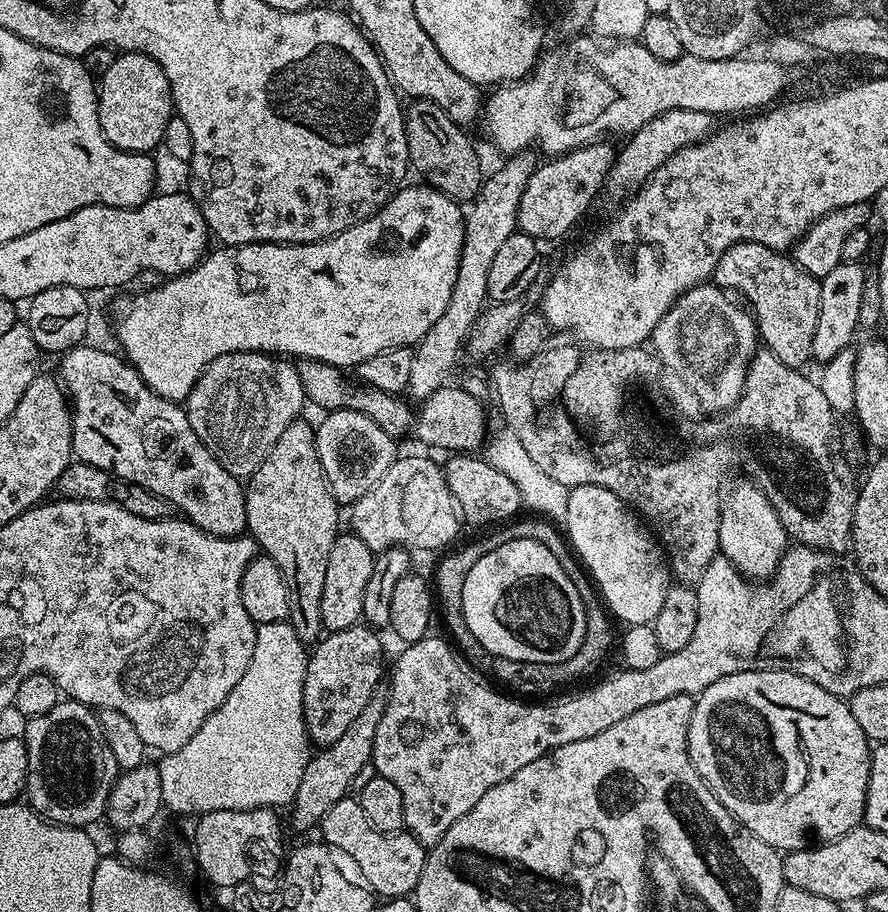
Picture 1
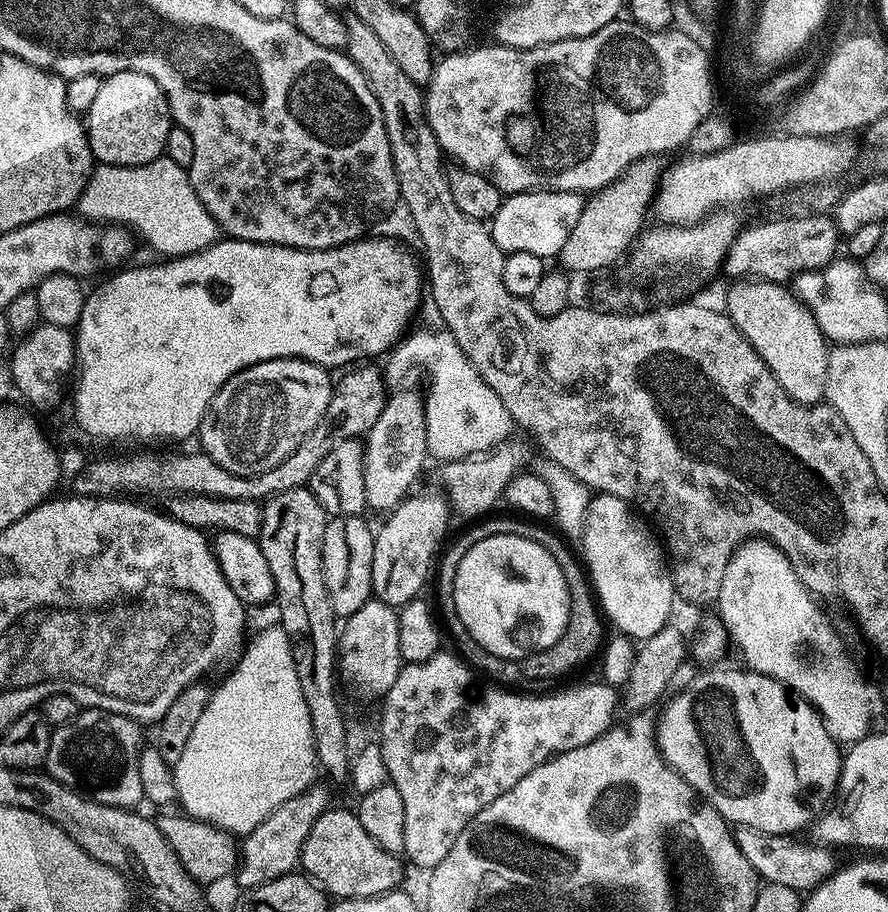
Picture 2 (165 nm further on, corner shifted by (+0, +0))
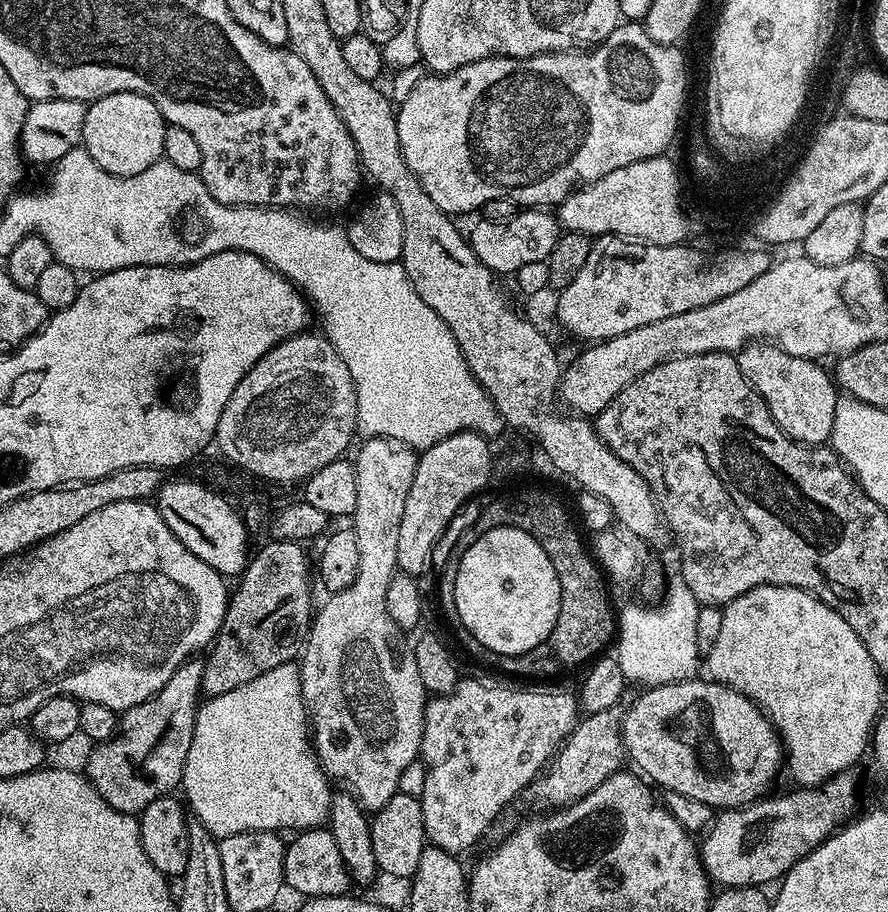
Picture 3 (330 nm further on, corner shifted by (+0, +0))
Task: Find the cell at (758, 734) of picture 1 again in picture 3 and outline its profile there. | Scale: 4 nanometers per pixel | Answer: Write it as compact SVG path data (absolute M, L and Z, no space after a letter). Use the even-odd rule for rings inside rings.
M711 678L700 679L658 684L641 691L644 693L622 716L627 759L633 760L653 785L661 784L715 810L755 804L769 795L768 787L782 772L786 753L780 735L750 698Z

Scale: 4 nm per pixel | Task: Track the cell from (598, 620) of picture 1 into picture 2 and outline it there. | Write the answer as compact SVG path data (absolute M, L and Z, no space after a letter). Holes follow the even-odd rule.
M497 514L489 515L487 518L476 522L481 522L481 524L476 524L473 528L466 529L452 545L449 543L447 547L443 549L442 555L439 557L438 572L440 568L440 577L436 580L435 599L438 601L438 604L446 604L446 615L442 617L443 623L446 624L449 620L452 620L452 610L455 608L454 575L457 574L458 562L462 562L462 558L466 555L466 552L470 550L471 546L474 546L475 543L485 538L494 537L498 534L521 536L522 538L530 538L530 542L538 542L538 546L550 550L554 562L558 562L558 566L562 570L562 578L566 578L570 614L567 616L567 628L562 636L558 638L558 642L554 642L554 646L544 648L538 652L532 652L530 655L524 657L522 661L523 675L528 678L533 676L536 680L556 680L559 676L564 676L567 672L574 671L579 664L586 663L592 655L595 657L597 653L601 651L605 639L604 626L606 627L606 624L603 620L597 597L593 591L589 574L586 571L585 565L578 559L577 553L575 556L575 554L567 548L569 545L565 543L555 531L552 533L550 529L543 528L543 526L545 526L543 523L533 522L528 518L518 518L520 520L515 520L512 516L496 515Z

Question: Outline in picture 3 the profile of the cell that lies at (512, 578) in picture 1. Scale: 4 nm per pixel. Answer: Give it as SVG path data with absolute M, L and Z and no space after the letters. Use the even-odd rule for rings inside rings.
M494 528L482 534L463 554L454 581L454 603L462 628L501 658L520 657L549 639L558 620L559 594L558 574L540 541L514 528Z

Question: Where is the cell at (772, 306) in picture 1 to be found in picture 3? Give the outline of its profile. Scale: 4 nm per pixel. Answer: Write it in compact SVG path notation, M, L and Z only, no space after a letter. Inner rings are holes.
M753 342L735 353L738 366L750 386L764 399L774 422L792 440L809 446L831 441L838 388L823 363L786 354L777 344Z

